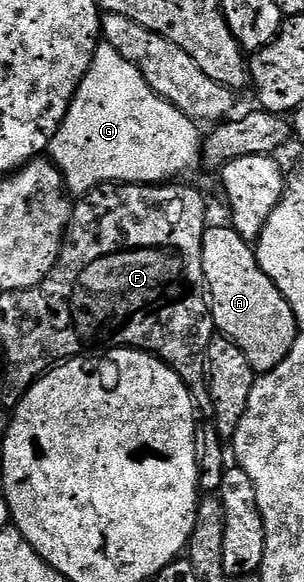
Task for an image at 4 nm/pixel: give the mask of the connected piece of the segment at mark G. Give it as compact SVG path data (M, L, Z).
M103 42L98 45L96 52L93 54L92 64L85 74L85 78L79 83L79 89L75 92L75 96L71 99L71 105L67 111L67 117L63 120L63 125L60 126L58 134L53 138L49 149L50 159L59 167L63 173L63 181L67 183L68 193L82 194L91 192L98 188L100 184L157 184L160 182L170 181L172 178L179 178L182 172L187 172L196 163L201 160L201 132L197 129L196 121L190 120L185 114L181 114L181 110L177 110L177 106L173 106L165 98L158 96L151 89L149 82L145 82L145 78L139 73L139 68L133 66L133 62L129 62L125 58L121 58L121 54L117 54L117 50L113 50L113 46L109 46Z

